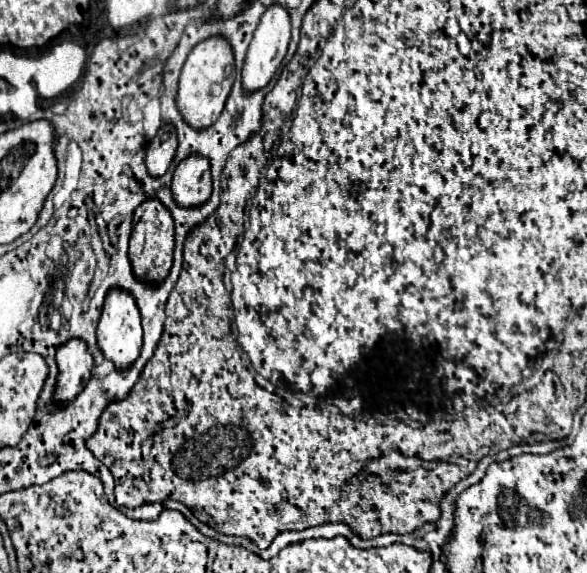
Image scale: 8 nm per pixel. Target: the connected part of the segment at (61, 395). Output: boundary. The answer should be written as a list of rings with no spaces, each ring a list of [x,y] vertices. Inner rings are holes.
[[[69,339],[57,349],[59,381],[55,387],[55,399],[59,403],[71,401],[75,393],[83,391],[91,379],[93,355],[83,339]]]

